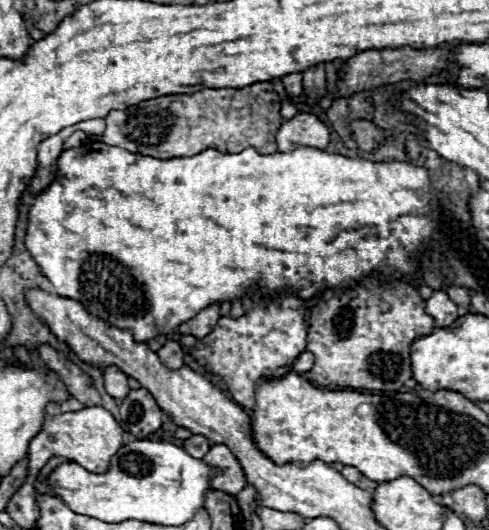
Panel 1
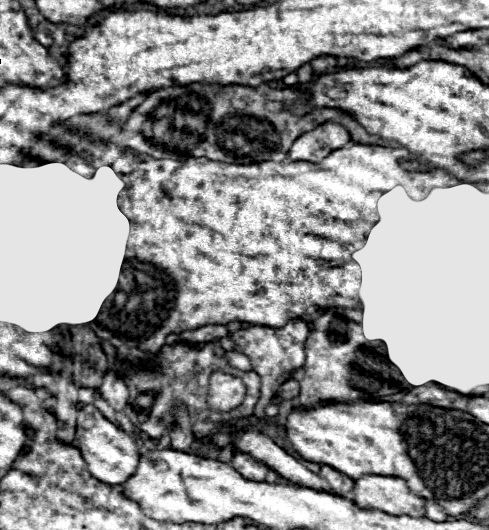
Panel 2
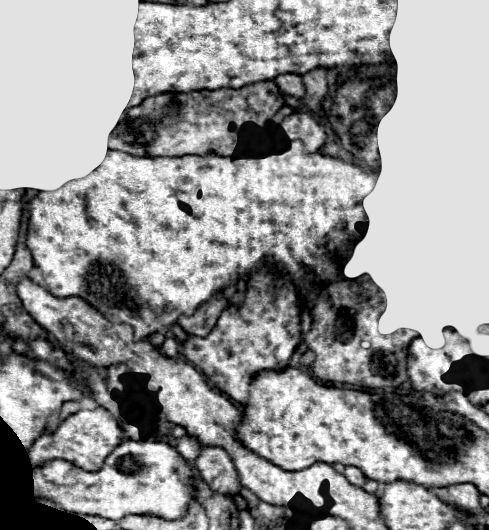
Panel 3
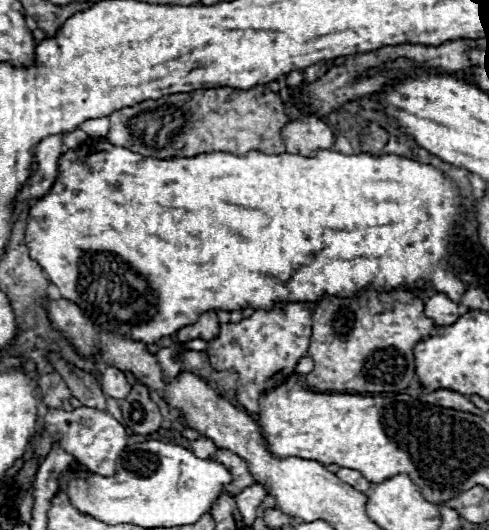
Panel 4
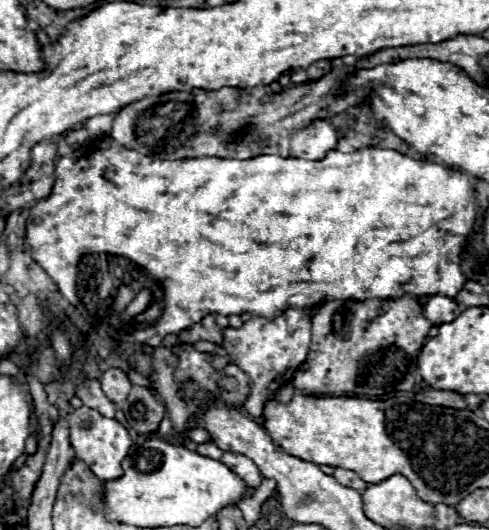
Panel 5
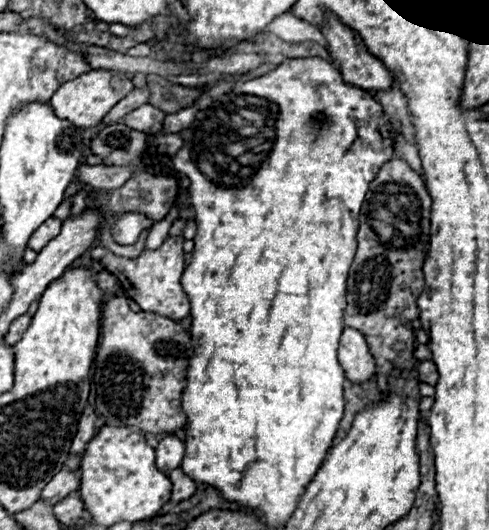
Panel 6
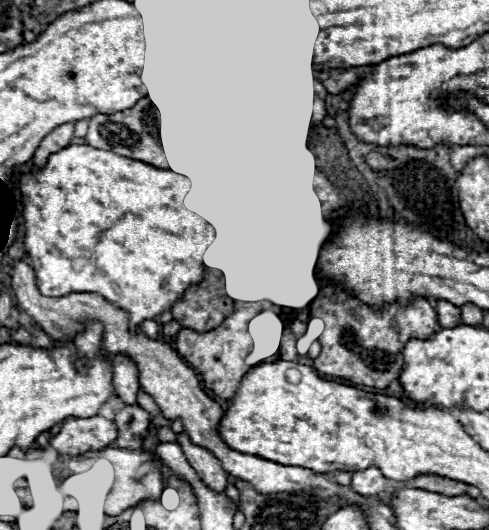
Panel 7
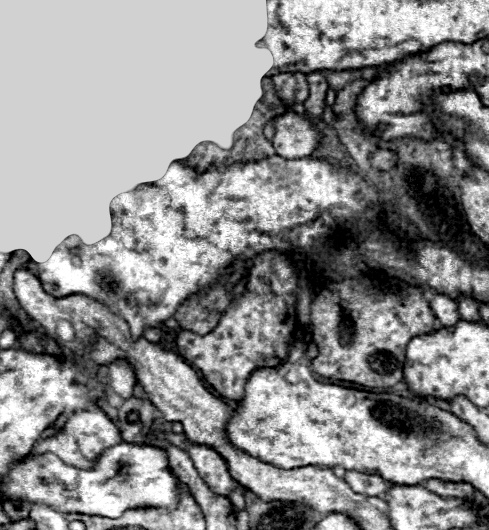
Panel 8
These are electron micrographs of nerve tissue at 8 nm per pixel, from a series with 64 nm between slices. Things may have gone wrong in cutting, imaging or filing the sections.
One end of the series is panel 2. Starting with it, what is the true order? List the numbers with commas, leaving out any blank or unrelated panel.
2, 6, 5, 4, 1, 3, 8, 7

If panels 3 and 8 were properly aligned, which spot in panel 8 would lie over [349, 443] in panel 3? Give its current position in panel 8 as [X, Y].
[349, 443]

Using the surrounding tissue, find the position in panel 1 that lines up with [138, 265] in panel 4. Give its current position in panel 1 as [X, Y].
[138, 265]

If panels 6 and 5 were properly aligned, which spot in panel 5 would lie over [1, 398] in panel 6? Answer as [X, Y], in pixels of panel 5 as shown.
[414, 485]

